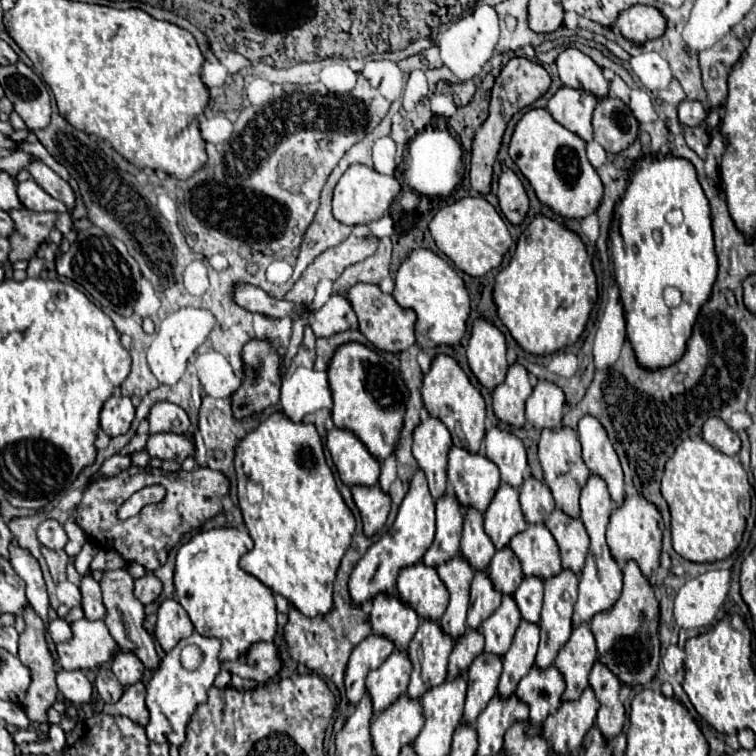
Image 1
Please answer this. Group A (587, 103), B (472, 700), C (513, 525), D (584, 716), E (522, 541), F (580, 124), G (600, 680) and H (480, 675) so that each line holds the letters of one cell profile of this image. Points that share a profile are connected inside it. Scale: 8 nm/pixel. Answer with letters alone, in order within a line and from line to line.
A F
B H
C
D
E
G

